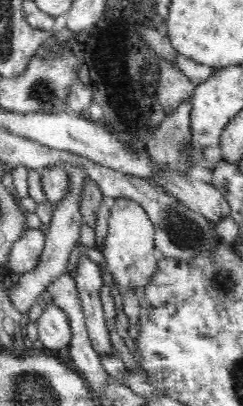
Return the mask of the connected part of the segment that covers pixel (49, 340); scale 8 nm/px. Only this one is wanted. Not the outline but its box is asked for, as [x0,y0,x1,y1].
[36,303,72,349]

